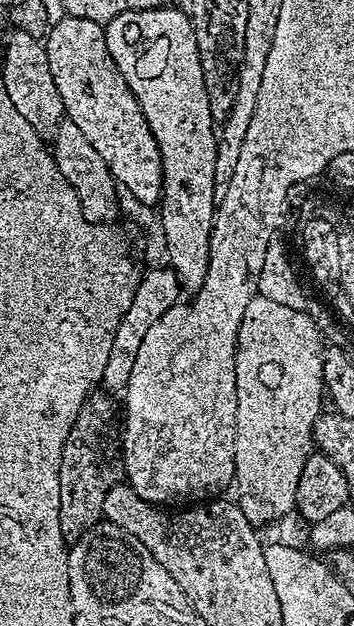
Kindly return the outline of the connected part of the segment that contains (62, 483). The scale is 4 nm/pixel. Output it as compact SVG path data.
M101 390L90 392L83 402L71 434L63 446L63 458L59 462L59 522L61 532L67 538L76 538L91 526L100 524L103 519L103 502L107 499L107 490L111 490L125 480L125 458L121 451L122 421L119 419L119 404L112 395Z

